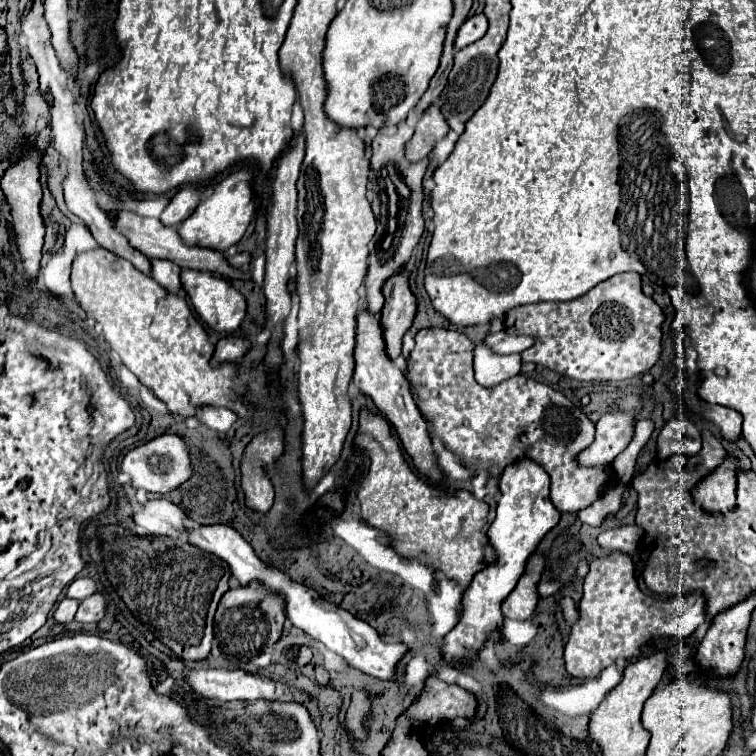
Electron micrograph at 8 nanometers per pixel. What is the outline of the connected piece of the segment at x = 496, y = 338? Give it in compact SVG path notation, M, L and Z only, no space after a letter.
M505 330L497 334L489 334L485 344L495 350L497 354L511 354L511 352L525 352L529 346L535 344L533 336L509 336Z

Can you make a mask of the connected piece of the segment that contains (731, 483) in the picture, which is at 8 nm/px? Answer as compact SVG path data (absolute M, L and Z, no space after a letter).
M727 458L715 472L711 472L695 486L693 490L695 502L701 502L701 506L709 512L729 512L737 500L735 496L737 470L739 460Z

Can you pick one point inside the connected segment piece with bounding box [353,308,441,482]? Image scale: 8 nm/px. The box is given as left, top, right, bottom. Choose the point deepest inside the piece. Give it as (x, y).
(376, 375)

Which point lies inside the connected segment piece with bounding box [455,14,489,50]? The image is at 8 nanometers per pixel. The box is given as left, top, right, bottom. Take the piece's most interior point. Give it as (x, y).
(475, 28)

